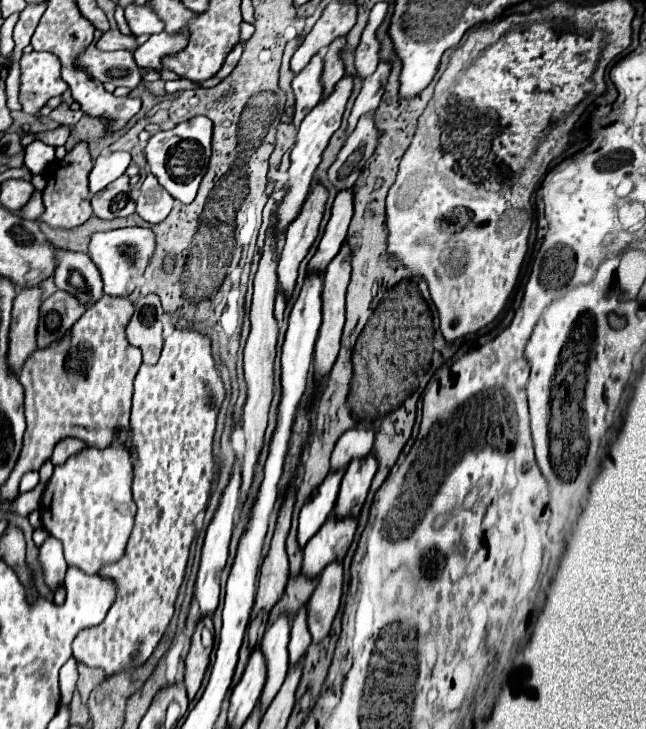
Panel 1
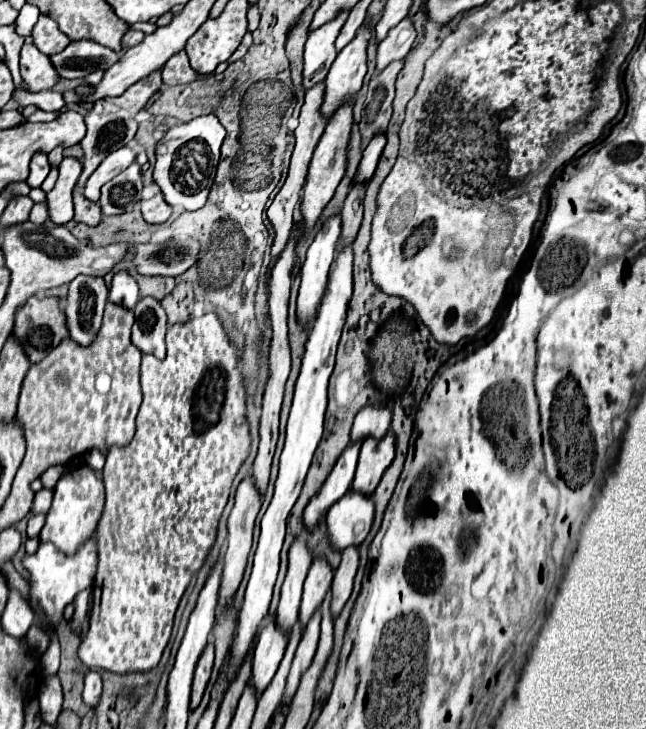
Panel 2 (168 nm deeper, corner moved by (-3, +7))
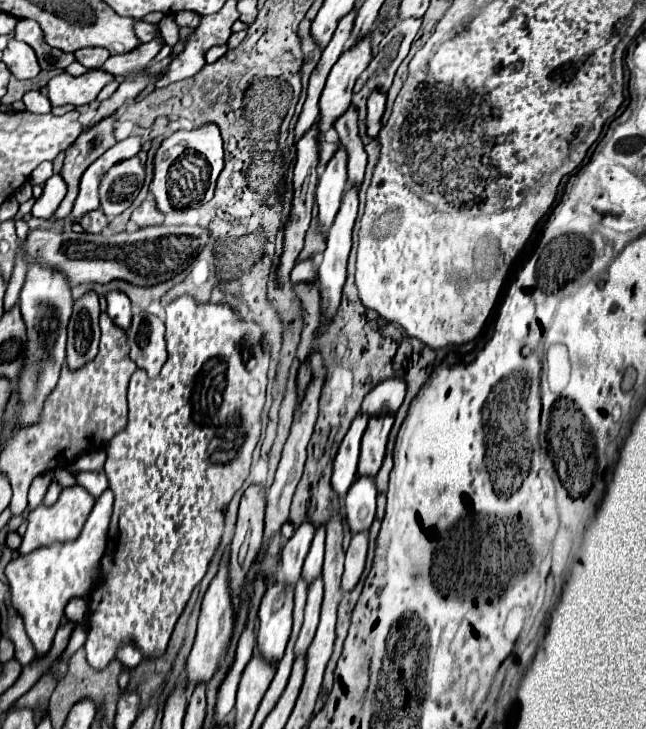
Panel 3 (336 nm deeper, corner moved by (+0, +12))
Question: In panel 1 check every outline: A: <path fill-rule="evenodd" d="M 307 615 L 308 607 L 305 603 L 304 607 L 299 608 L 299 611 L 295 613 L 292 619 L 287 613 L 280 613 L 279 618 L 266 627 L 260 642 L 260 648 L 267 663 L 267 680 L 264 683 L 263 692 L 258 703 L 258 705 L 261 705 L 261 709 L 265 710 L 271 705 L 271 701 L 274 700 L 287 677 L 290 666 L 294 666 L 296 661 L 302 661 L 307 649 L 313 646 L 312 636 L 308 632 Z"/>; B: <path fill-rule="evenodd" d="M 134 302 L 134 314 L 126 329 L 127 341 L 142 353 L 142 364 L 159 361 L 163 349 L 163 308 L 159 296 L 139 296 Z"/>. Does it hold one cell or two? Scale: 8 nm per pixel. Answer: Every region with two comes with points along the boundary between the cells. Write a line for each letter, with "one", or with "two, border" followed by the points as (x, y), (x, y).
A: two, border (292, 619), (287, 644), (288, 663), (290, 665)
B: one

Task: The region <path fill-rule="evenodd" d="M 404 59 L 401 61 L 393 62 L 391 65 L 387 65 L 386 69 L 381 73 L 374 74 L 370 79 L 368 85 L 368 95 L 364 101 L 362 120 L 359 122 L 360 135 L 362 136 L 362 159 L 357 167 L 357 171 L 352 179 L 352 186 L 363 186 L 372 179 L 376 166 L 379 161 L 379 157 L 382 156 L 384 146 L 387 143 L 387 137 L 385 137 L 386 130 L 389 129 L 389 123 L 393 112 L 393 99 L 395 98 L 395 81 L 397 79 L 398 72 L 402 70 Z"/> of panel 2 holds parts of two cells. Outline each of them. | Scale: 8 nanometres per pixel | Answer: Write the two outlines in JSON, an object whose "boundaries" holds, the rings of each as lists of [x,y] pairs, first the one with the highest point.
{"boundaries":[[[[404,59],[393,62],[370,79],[368,95],[366,95],[361,113],[362,120],[358,125],[362,136],[362,150],[366,149],[374,137],[386,134],[386,130],[389,129],[395,98],[395,81],[403,64]]],[[[385,134],[374,137],[366,149],[363,150],[362,159],[352,179],[352,186],[363,186],[372,179],[379,157],[382,156],[384,146],[387,143]]]]}

